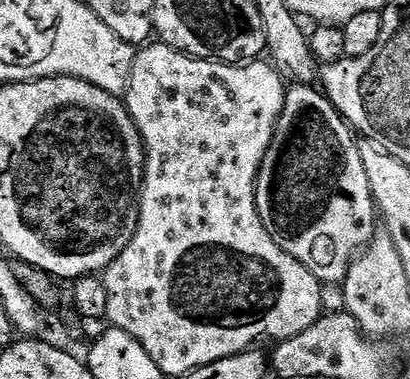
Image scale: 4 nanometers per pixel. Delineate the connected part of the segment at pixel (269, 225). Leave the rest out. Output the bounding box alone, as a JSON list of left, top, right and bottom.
[255,85,377,285]

